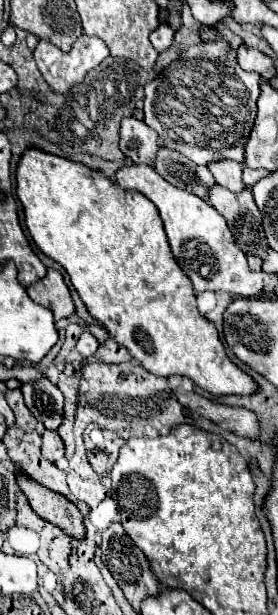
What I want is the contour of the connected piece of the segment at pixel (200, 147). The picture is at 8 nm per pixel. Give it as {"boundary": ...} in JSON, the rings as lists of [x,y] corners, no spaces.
{"boundary":[[[226,41],[188,47],[178,61],[144,87],[144,93],[144,121],[160,135],[164,147],[176,149],[196,165],[222,159],[244,163],[244,147],[256,119],[260,75],[240,69],[236,51]]]}

